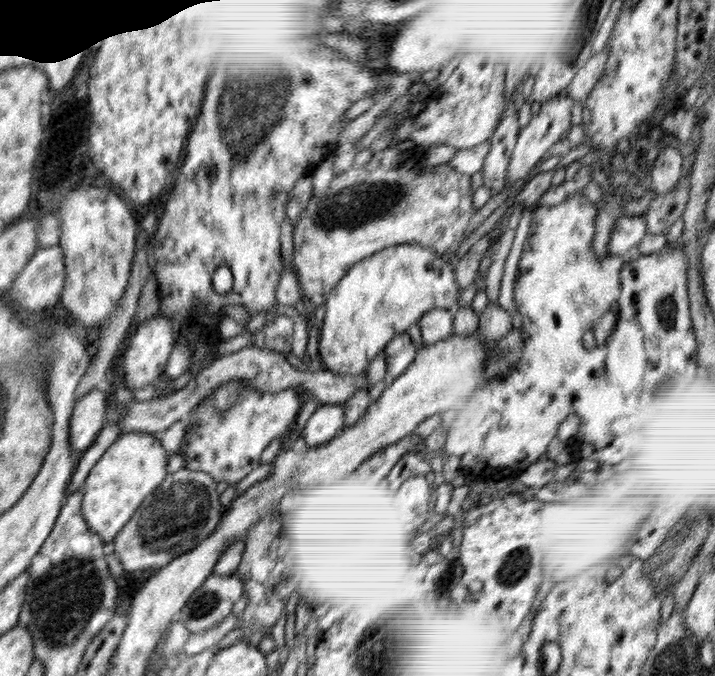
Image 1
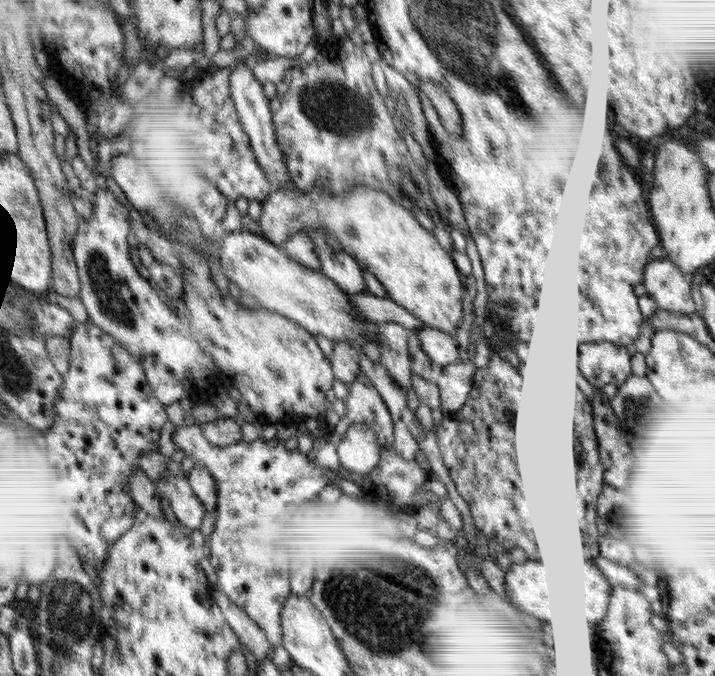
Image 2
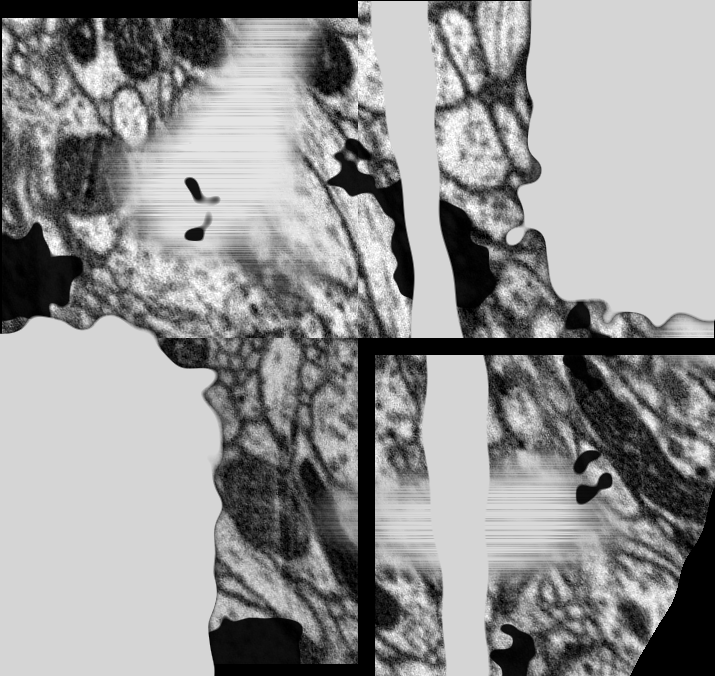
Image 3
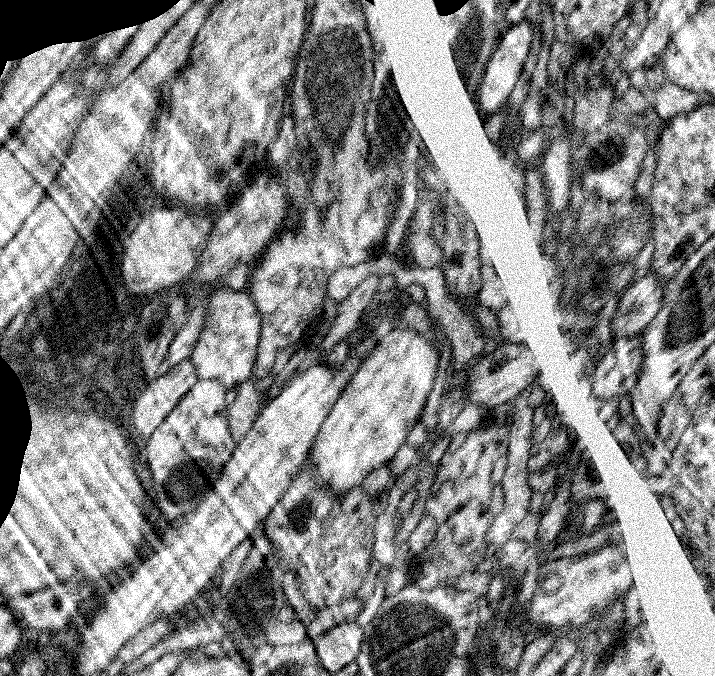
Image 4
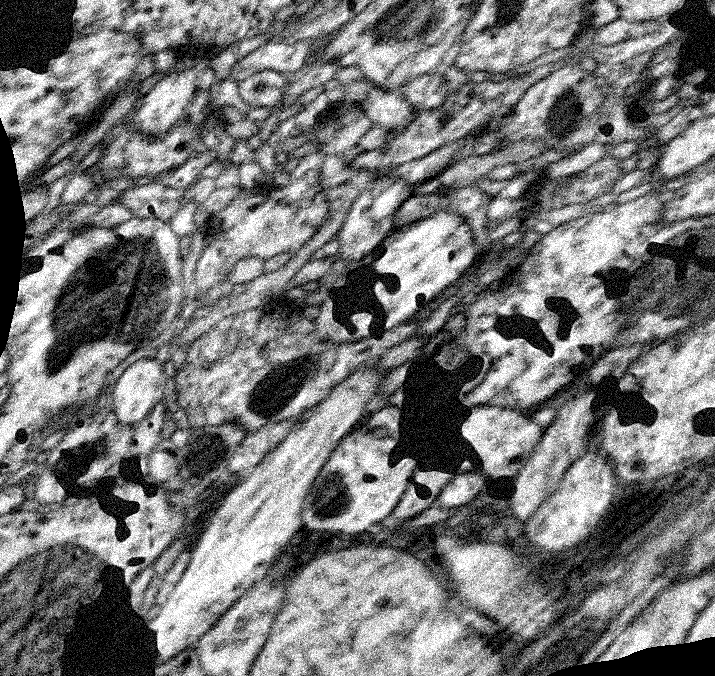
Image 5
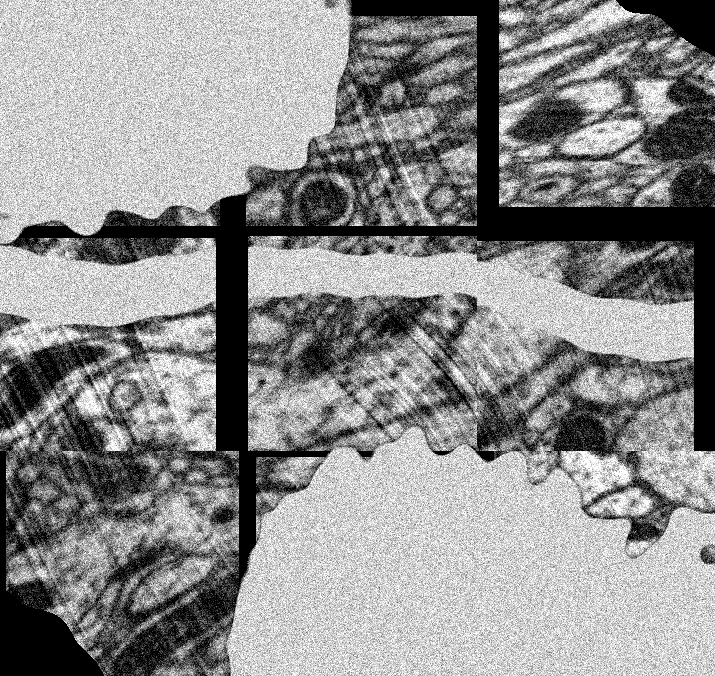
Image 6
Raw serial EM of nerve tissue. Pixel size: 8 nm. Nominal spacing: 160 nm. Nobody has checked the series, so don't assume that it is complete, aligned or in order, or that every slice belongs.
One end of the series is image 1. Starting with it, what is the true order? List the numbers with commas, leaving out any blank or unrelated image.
1, 2, 5, 4, 3, 6

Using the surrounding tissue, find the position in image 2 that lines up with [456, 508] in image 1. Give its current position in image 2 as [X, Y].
[312, 450]

